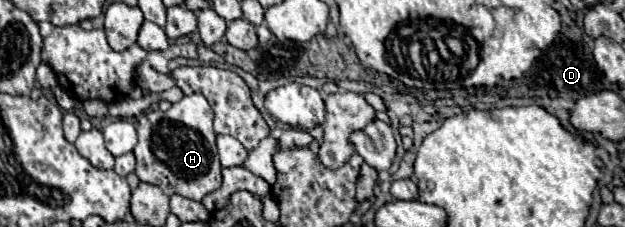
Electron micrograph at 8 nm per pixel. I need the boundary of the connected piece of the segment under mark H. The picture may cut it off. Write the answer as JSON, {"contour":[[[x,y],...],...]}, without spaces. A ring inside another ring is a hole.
{"contour":[[[202,94],[184,96],[172,104],[168,112],[150,110],[138,118],[136,176],[140,182],[158,186],[166,196],[180,194],[190,200],[202,200],[206,194],[222,186],[222,166],[216,150],[216,134],[212,128],[214,110]]]}

